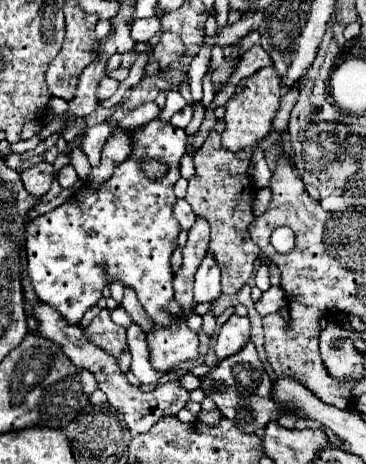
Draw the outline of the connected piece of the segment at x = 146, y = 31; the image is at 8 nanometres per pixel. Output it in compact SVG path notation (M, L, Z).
M149 17L149 19L135 19L131 25L131 39L135 43L149 43L157 31L159 31L159 17Z

